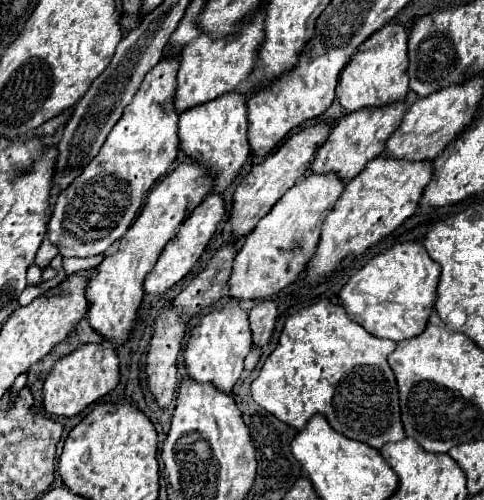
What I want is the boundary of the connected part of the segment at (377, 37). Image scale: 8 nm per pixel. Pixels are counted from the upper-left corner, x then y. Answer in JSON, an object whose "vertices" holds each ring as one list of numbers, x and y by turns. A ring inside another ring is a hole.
{"vertices":[[389,23,379,29,379,33,373,33,363,45,359,45,339,79,339,103,347,113,367,107,383,107,407,99,407,37,409,31,403,25]]}

